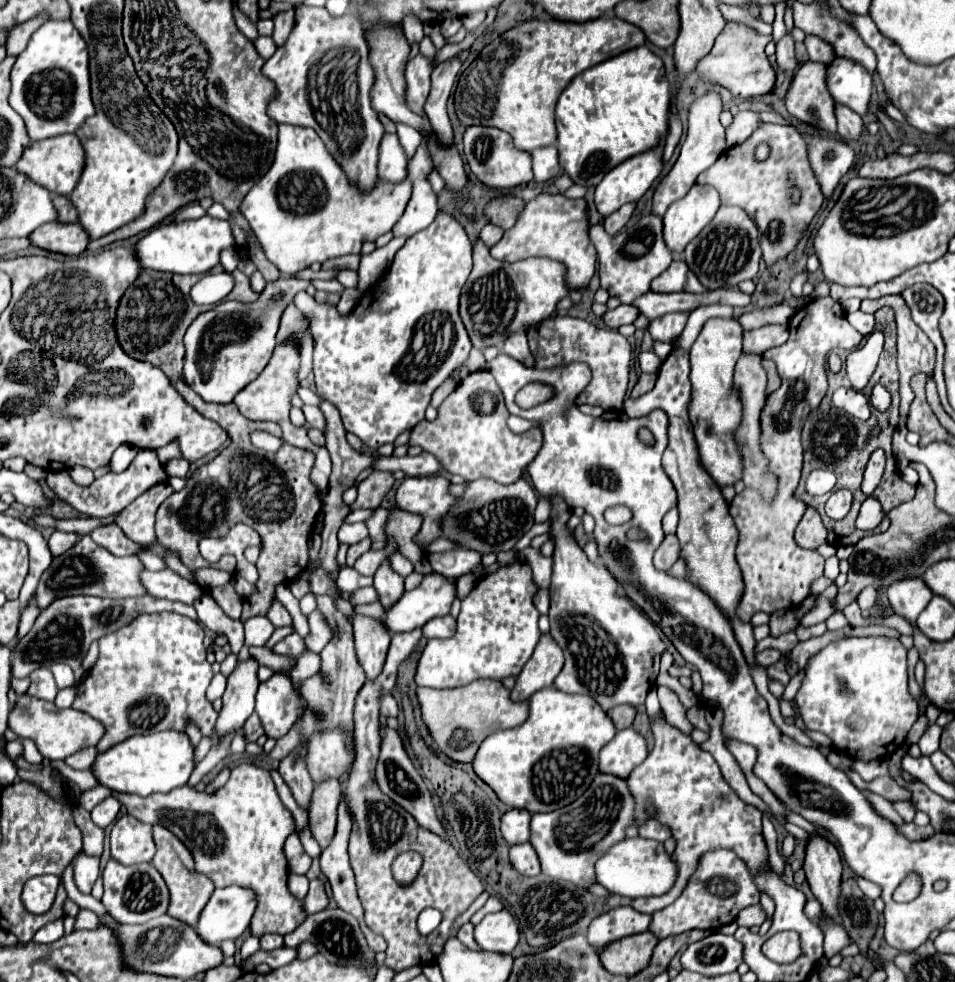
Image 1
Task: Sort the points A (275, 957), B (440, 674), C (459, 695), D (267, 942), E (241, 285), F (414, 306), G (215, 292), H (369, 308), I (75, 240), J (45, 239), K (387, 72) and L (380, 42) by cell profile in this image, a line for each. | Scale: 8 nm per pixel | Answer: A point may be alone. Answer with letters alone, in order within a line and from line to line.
A
B
C
D
E
F H
G
I J
K L

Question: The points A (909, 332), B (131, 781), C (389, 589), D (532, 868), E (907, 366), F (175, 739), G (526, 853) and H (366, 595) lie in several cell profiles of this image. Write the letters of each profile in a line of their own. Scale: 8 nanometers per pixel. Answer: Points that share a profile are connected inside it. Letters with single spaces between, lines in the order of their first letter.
A E
B F
C
D G
H

